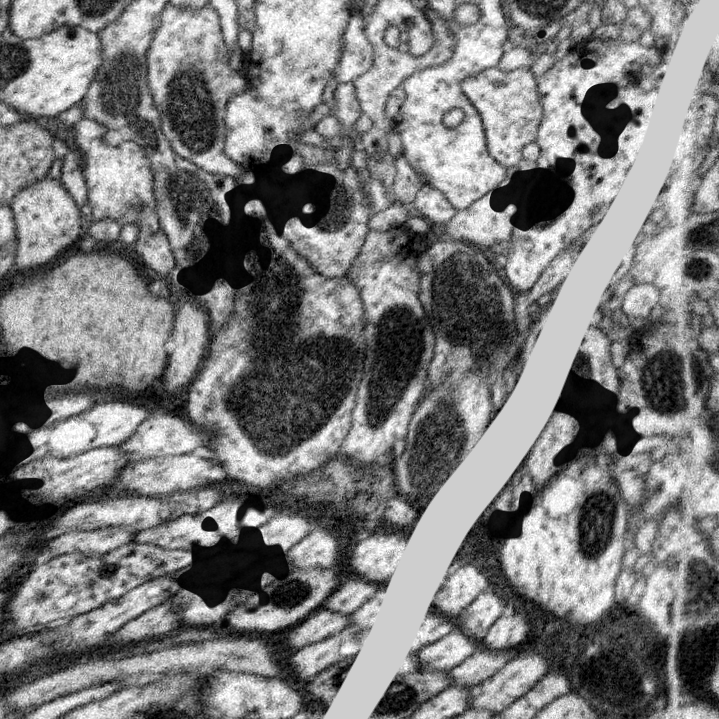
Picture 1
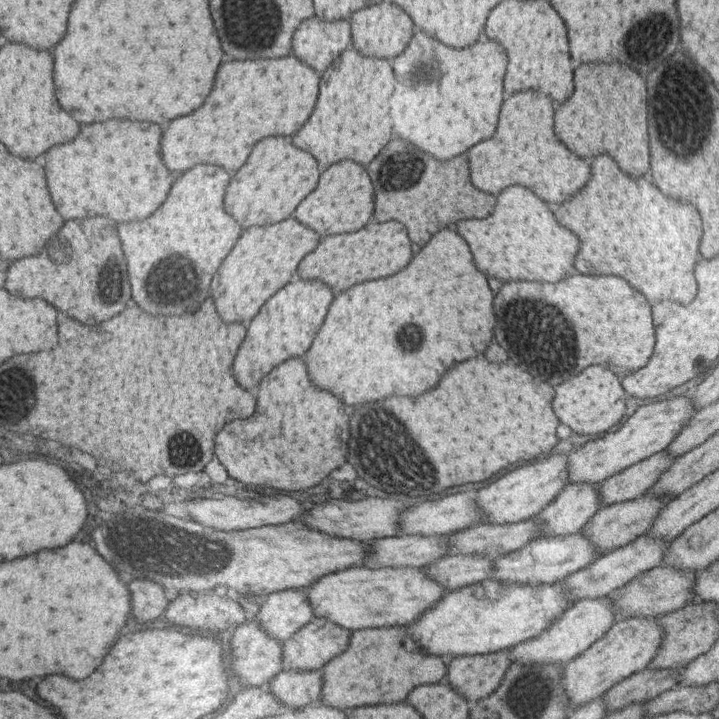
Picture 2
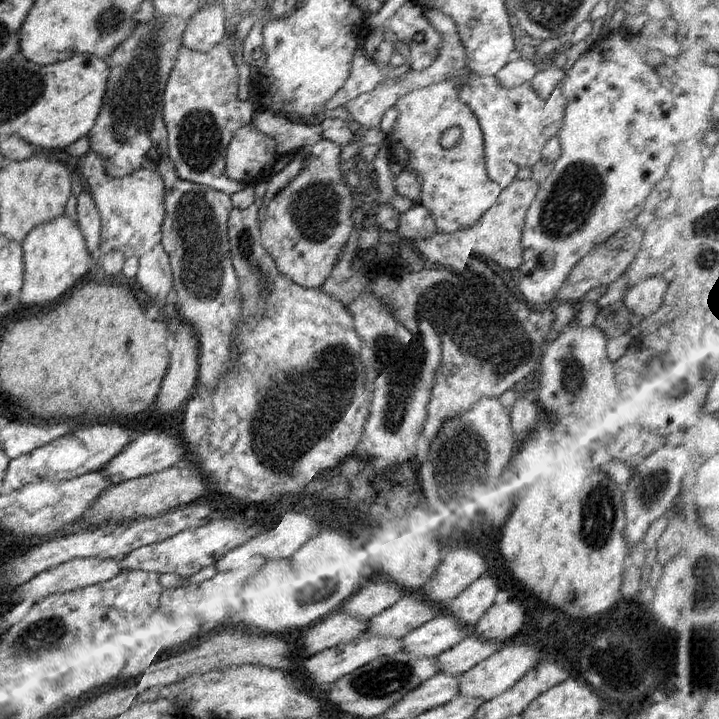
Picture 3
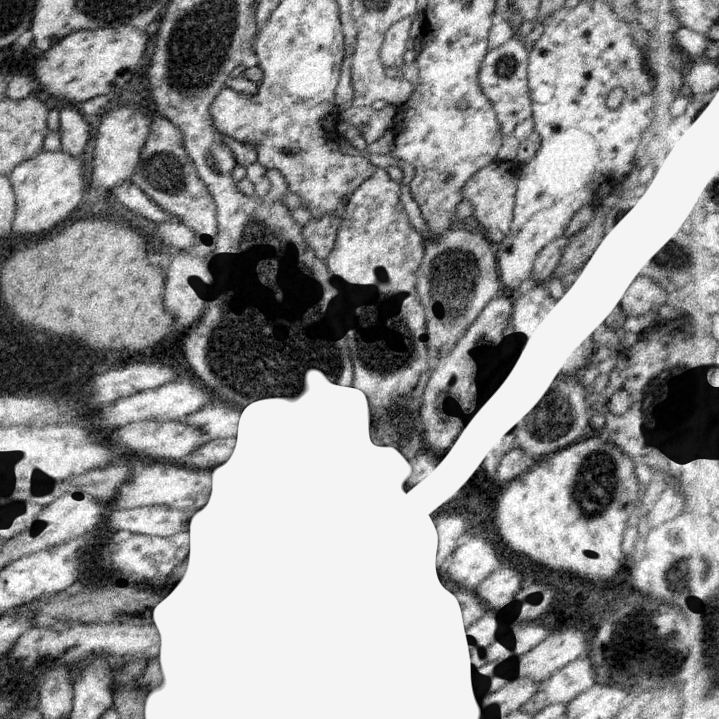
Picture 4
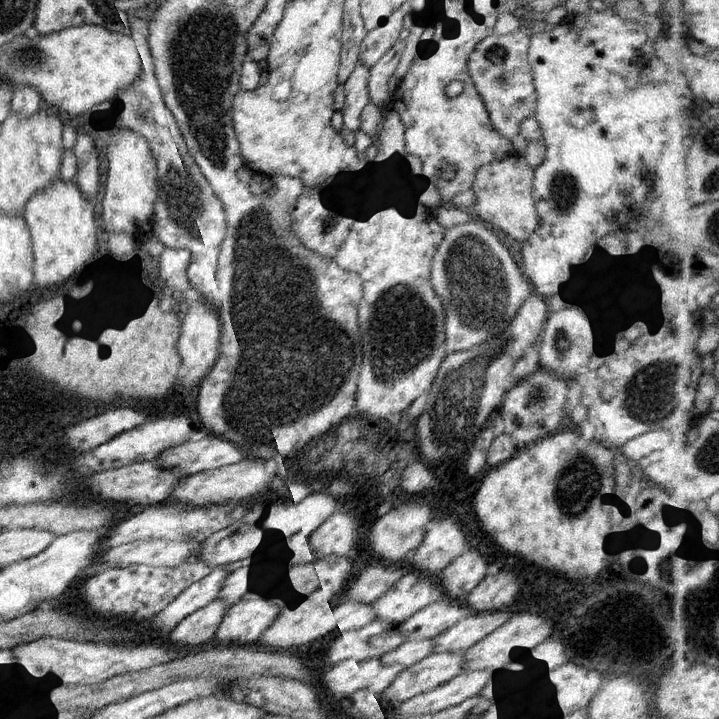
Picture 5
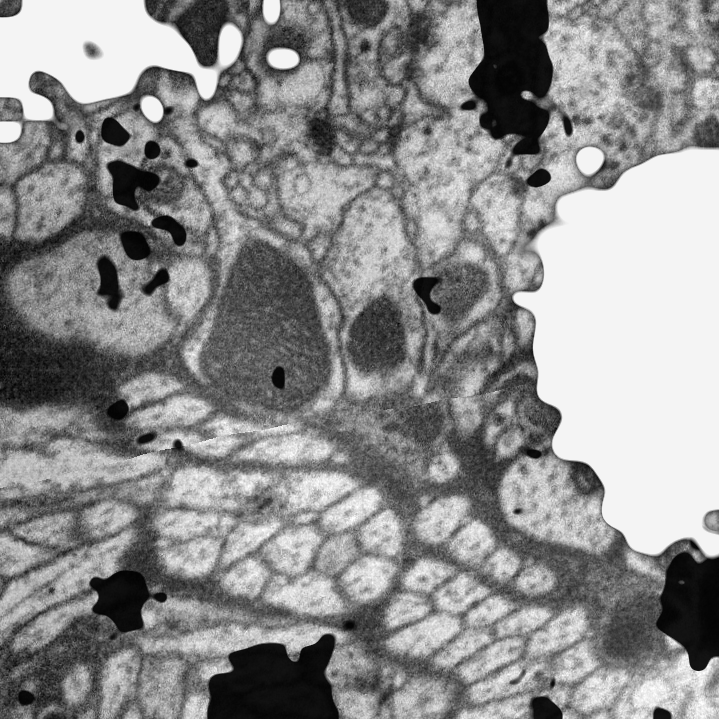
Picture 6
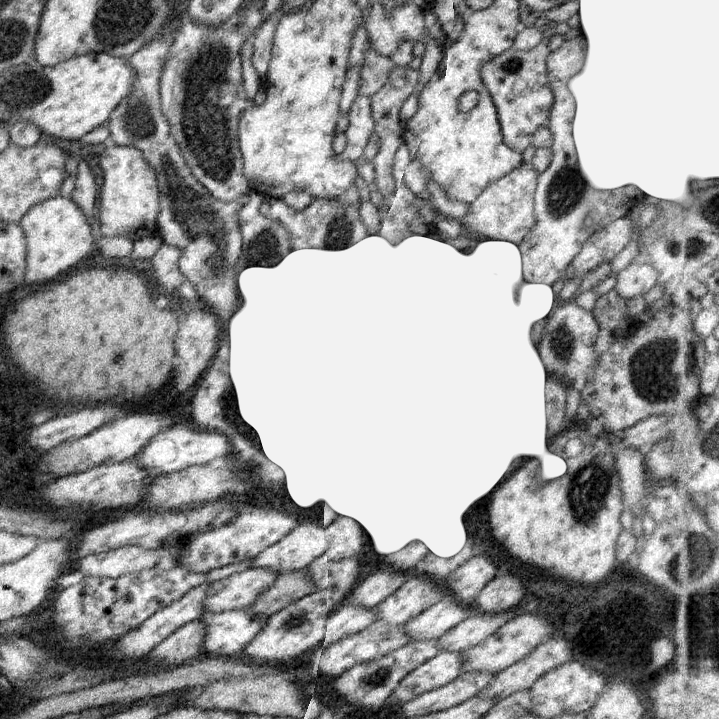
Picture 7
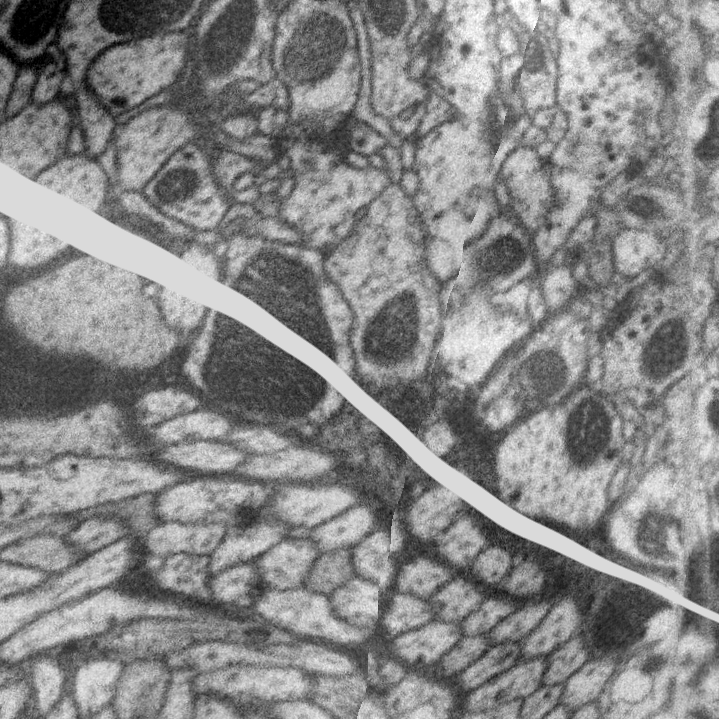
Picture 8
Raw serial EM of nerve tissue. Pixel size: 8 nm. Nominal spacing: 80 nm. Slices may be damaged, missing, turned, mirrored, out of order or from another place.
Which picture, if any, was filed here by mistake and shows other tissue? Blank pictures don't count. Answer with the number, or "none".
2

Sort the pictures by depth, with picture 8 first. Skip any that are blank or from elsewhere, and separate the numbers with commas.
8, 6, 4, 5, 7, 1, 3

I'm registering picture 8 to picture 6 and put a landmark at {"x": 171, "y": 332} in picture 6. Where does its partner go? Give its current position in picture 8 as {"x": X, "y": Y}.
{"x": 168, "y": 353}

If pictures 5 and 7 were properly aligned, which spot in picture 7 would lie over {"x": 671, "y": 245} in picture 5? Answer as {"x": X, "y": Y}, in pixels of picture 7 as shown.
{"x": 667, "y": 224}

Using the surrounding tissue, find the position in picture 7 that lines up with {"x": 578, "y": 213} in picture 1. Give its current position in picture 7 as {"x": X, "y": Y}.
{"x": 601, "y": 209}

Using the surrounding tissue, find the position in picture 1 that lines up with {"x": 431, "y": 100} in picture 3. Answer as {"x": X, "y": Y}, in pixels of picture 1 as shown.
{"x": 433, "y": 88}

